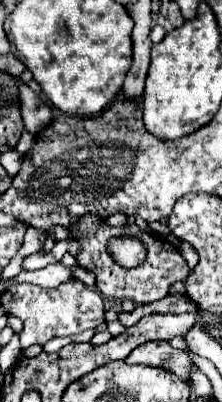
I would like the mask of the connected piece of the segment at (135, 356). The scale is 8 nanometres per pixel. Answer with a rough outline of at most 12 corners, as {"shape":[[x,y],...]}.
{"shape":[[167,341],[143,343],[129,365],[161,367],[191,381],[195,361]]}

